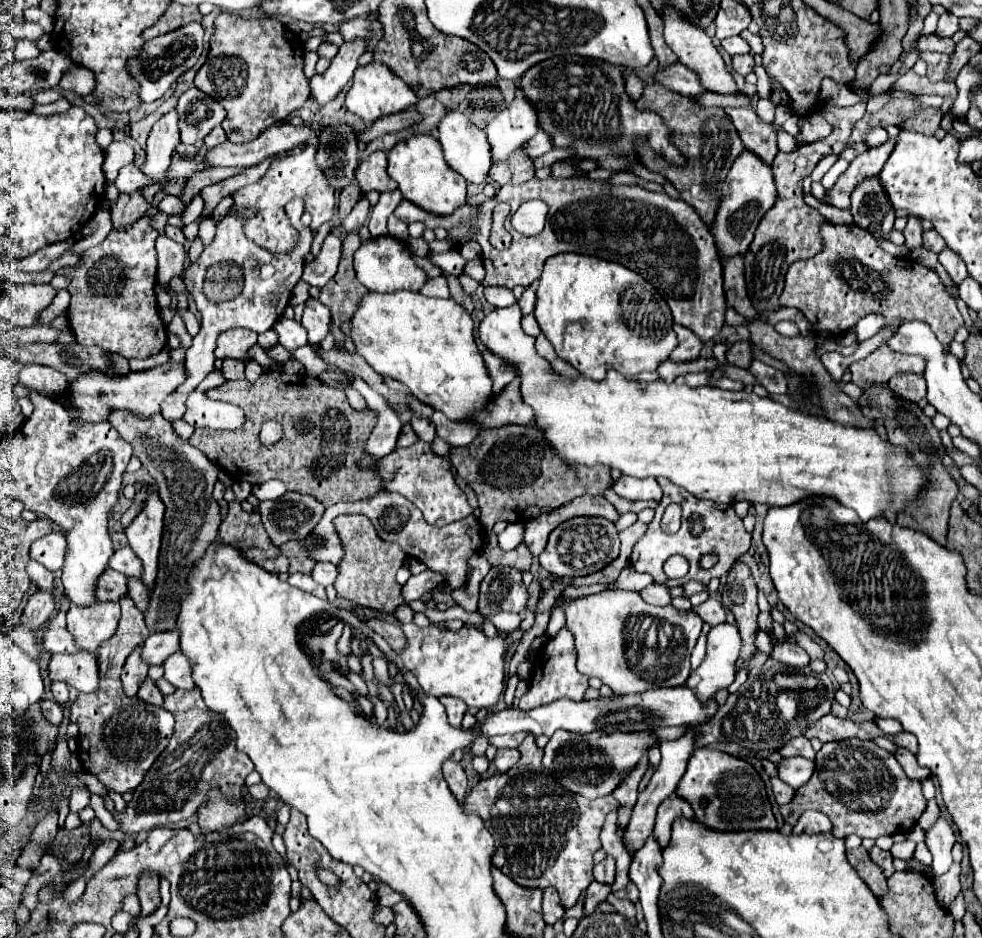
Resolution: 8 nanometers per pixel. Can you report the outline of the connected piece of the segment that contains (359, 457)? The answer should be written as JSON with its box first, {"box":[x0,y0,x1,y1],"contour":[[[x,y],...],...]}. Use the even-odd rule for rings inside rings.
{"box":[188,370,382,506],"contour":[[[266,370],[254,384],[248,380],[230,380],[230,382],[224,382],[220,388],[210,390],[210,396],[214,400],[222,400],[222,402],[240,406],[246,412],[246,424],[236,432],[200,428],[200,430],[194,430],[194,434],[188,442],[192,446],[196,446],[198,450],[202,450],[208,456],[208,460],[216,462],[222,470],[226,470],[232,480],[262,484],[270,478],[278,478],[288,486],[288,490],[310,494],[324,506],[330,506],[340,500],[352,502],[352,500],[370,498],[382,490],[382,480],[374,474],[374,458],[366,456],[366,452],[362,450],[362,444],[366,442],[372,428],[376,426],[376,412],[370,408],[364,408],[362,412],[354,410],[348,404],[344,392],[334,390],[312,376],[305,376],[304,380],[298,374],[290,375],[283,371]],[[268,418],[278,420],[284,426],[284,438],[278,444],[264,448],[258,440],[258,434],[260,434],[262,424]]]}

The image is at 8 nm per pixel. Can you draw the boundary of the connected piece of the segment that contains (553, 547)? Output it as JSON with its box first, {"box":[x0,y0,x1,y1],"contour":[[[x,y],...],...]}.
{"box":[538,516,620,576],"contour":[[[580,516],[572,518],[564,524],[560,524],[548,540],[546,550],[538,556],[540,566],[554,574],[554,576],[588,576],[604,566],[608,566],[612,560],[616,560],[620,554],[620,538],[618,530],[612,522],[606,522],[604,518],[590,518],[590,516]]]}

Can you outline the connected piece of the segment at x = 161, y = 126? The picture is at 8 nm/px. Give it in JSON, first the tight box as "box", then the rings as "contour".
{"box":[142,108,180,178],"contour":[[[172,108],[168,114],[164,114],[154,126],[148,136],[148,148],[146,148],[146,164],[142,170],[150,174],[152,178],[162,178],[166,168],[172,162],[172,152],[180,146],[180,130],[178,130],[178,112]]]}

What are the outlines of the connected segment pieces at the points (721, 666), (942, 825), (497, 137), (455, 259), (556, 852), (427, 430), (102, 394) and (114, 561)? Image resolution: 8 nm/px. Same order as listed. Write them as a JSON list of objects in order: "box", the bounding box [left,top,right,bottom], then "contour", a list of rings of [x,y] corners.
[{"box":[686,622,740,702],"contour":[[[724,622],[710,628],[706,658],[686,680],[686,686],[700,702],[710,702],[718,690],[728,688],[734,682],[740,644],[740,634],[734,624]]]},{"box":[926,816,956,874],"contour":[[[940,816],[936,820],[936,824],[932,828],[926,830],[926,846],[930,850],[930,854],[934,856],[934,862],[932,862],[932,872],[934,874],[944,874],[950,864],[952,864],[952,846],[956,842],[956,834],[952,830],[952,826]]]},{"box":[486,90,538,160],"contour":[[[516,90],[514,100],[486,126],[494,160],[508,158],[516,148],[526,144],[538,132],[538,114],[534,104]]]},{"box":[430,249,467,276],"contour":[[[456,249],[444,253],[431,253],[430,261],[440,267],[446,274],[456,276],[463,272],[467,263]]]},{"box":[464,734,618,908],"contour":[[[528,734],[528,736],[524,738],[524,742],[522,742],[522,746],[518,746],[522,756],[520,756],[520,760],[518,760],[516,766],[512,766],[512,768],[510,768],[508,772],[504,772],[504,774],[496,774],[496,776],[490,776],[490,778],[486,778],[486,780],[480,780],[480,782],[470,790],[470,794],[468,794],[466,800],[464,800],[464,812],[478,814],[478,816],[486,822],[486,828],[490,830],[492,838],[496,840],[494,866],[496,866],[498,870],[502,870],[510,880],[514,880],[516,884],[520,884],[520,886],[524,886],[524,888],[546,888],[546,886],[554,886],[554,888],[558,890],[558,894],[560,894],[562,906],[564,906],[564,908],[572,908],[572,906],[576,904],[578,896],[580,896],[580,894],[590,886],[590,882],[594,880],[594,876],[592,876],[592,868],[594,868],[592,856],[594,856],[594,852],[602,846],[602,844],[600,844],[600,830],[602,830],[604,818],[606,818],[606,814],[608,814],[610,810],[618,810],[618,802],[614,800],[614,796],[602,796],[602,798],[598,798],[598,800],[588,800],[588,798],[584,798],[584,796],[580,796],[580,794],[570,792],[570,790],[562,790],[562,786],[560,786],[560,784],[548,774],[548,770],[542,766],[542,754],[544,754],[544,750],[538,748],[534,740],[536,740],[536,738],[534,738],[532,734]]]},{"box":[412,418,436,444],"contour":[[[414,418],[414,422],[412,422],[412,430],[416,432],[418,440],[422,440],[422,442],[428,442],[428,444],[430,444],[430,442],[436,438],[432,422],[428,422],[426,418]]]},{"box":[66,362,186,422],"contour":[[[166,362],[146,372],[132,372],[126,378],[102,378],[102,374],[90,374],[90,378],[78,378],[72,382],[66,402],[74,406],[70,414],[80,422],[106,422],[110,410],[122,408],[138,416],[152,416],[160,412],[160,404],[186,380],[184,362]]]},{"box":[110,546,142,578],"contour":[[[126,546],[114,552],[110,558],[110,568],[126,574],[128,578],[140,578],[142,576],[142,562],[136,558],[136,554]]]}]

